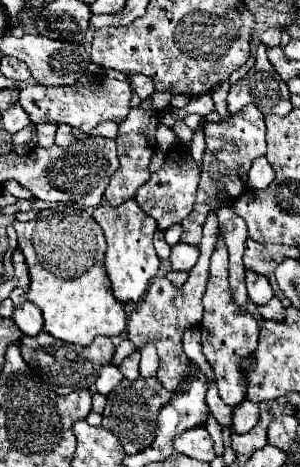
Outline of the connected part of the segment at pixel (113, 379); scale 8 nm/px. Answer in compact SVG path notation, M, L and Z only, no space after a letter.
M105 365L105 367L101 367L99 379L97 379L97 391L107 395L109 391L113 391L117 387L117 383L121 379L123 379L123 375L121 375L121 371L115 365Z

